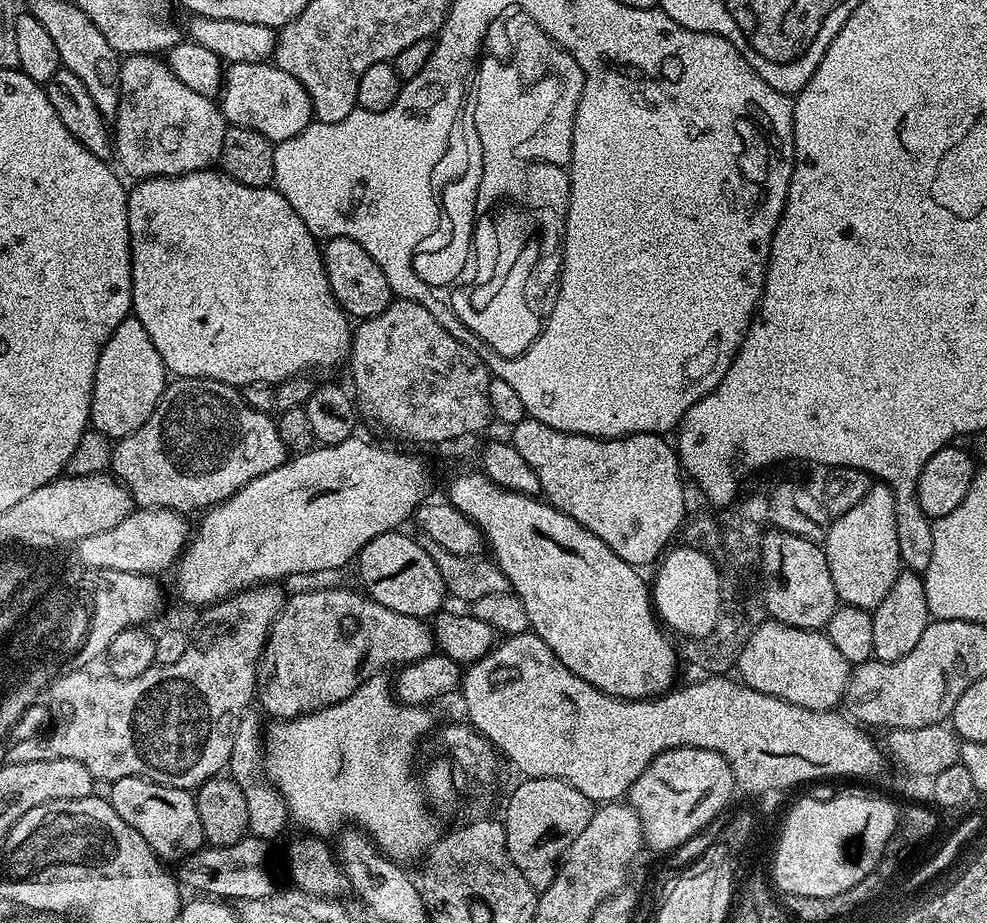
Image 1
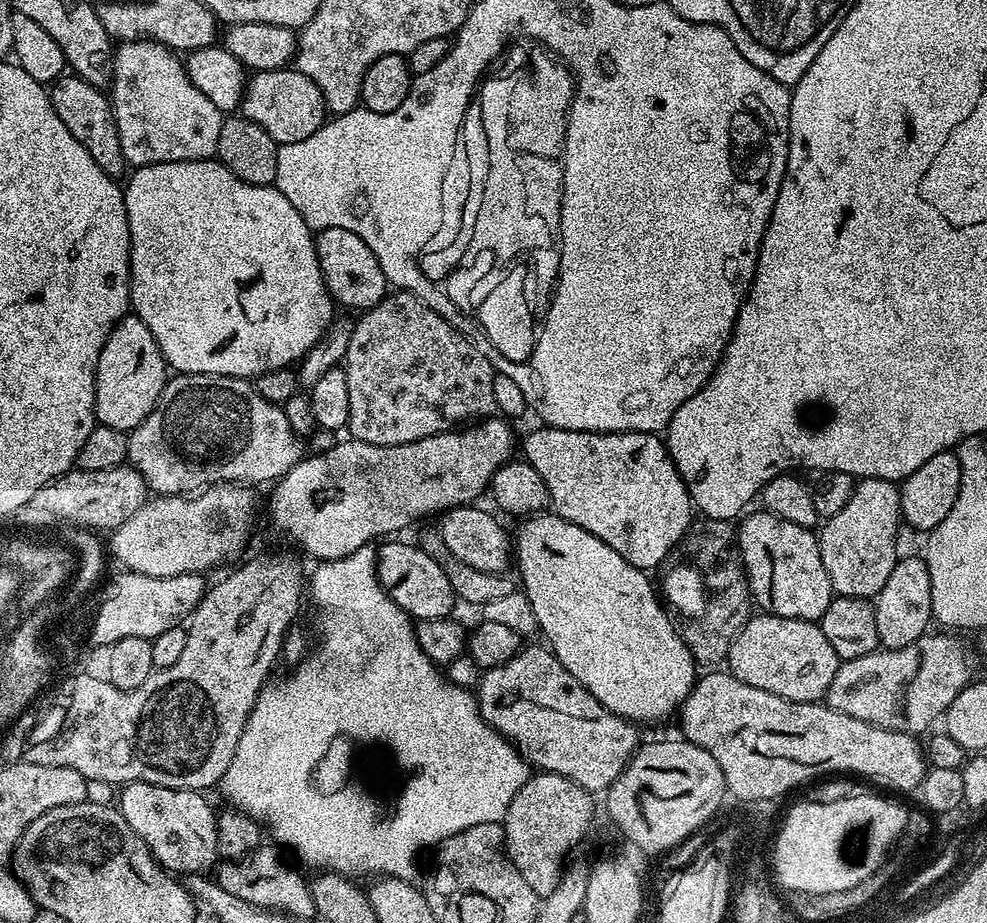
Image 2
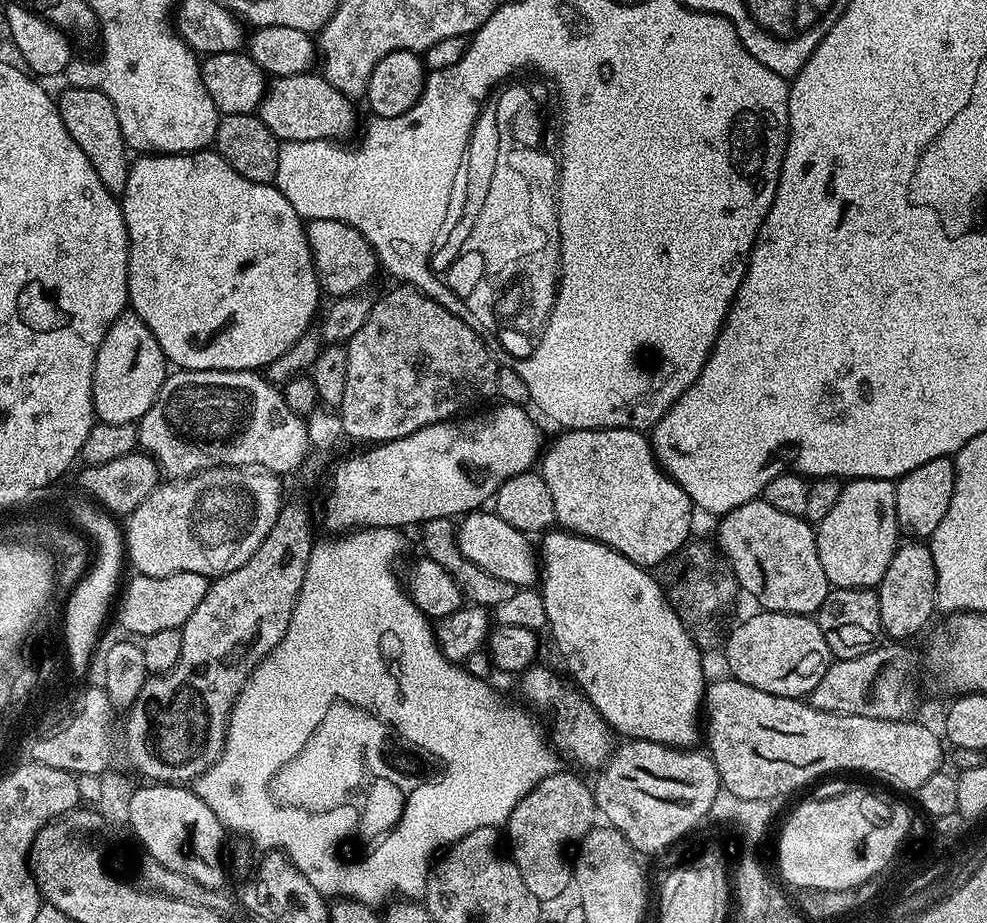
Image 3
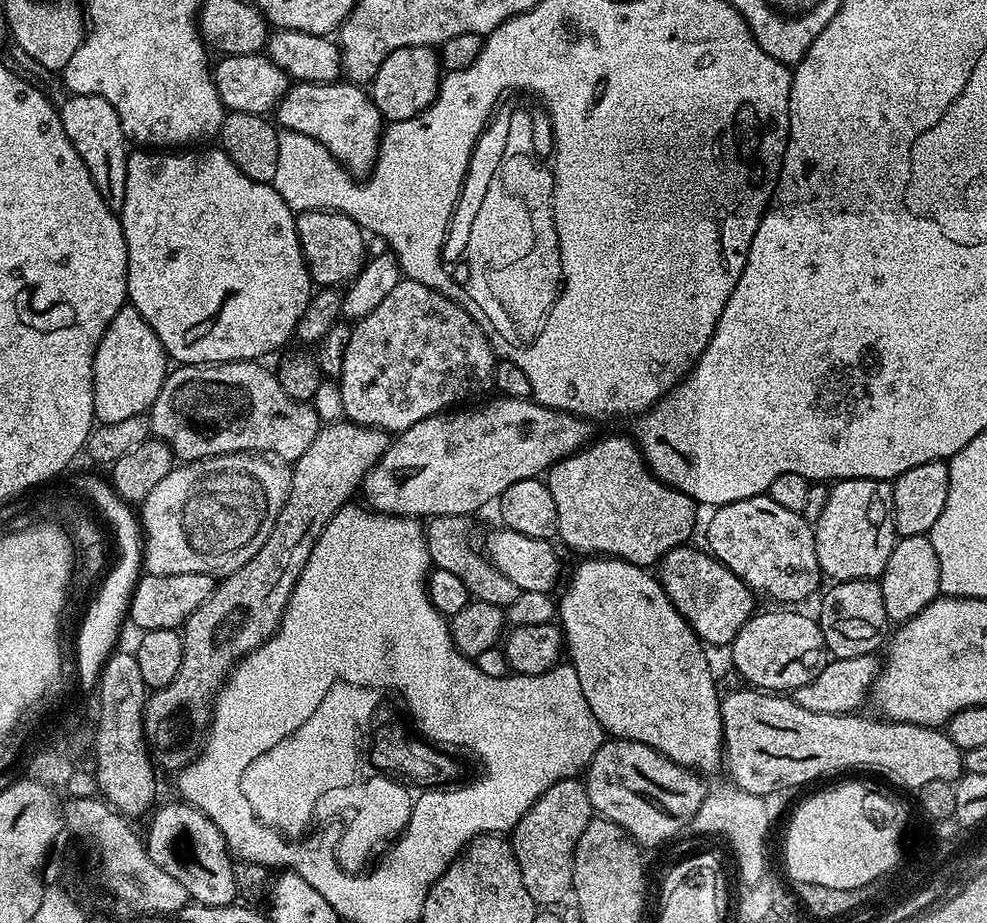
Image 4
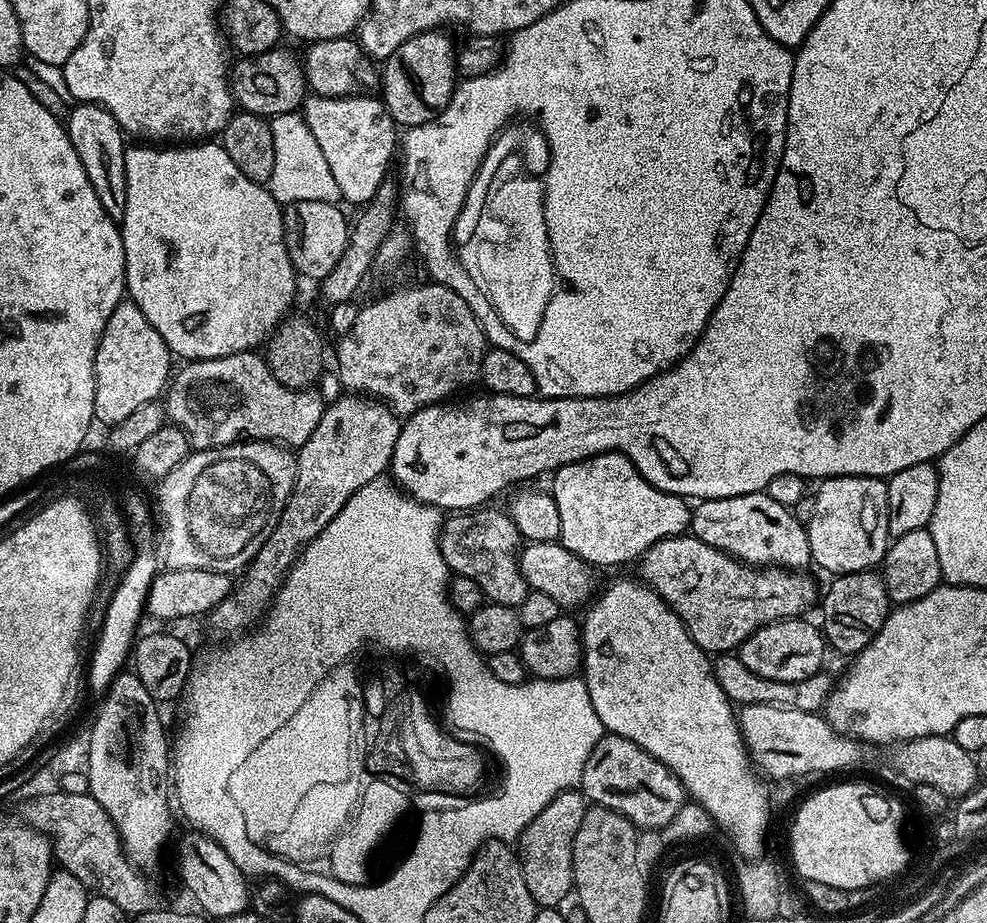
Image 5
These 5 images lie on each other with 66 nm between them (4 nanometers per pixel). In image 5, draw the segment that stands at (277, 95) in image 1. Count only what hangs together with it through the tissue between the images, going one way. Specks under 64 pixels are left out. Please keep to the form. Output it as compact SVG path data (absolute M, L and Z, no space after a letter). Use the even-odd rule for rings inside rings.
M357 94L352 96L322 97L309 95L302 105L302 115L310 134L314 134L314 142L318 142L318 150L326 158L326 166L330 166L330 174L334 174L334 182L338 182L340 200L363 206L374 198L380 183L386 178L384 172L392 160L392 151L398 148L398 125L388 112L383 99Z

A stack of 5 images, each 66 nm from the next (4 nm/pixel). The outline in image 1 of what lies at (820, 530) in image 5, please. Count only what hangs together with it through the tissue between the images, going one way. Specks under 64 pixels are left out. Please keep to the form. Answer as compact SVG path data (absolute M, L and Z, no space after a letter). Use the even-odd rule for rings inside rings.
M883 482L873 483L872 489L866 498L862 498L862 502L858 502L858 506L846 510L846 514L835 517L829 523L822 547L826 554L826 566L830 566L830 578L834 578L837 601L869 610L877 608L902 571L896 496L892 489Z

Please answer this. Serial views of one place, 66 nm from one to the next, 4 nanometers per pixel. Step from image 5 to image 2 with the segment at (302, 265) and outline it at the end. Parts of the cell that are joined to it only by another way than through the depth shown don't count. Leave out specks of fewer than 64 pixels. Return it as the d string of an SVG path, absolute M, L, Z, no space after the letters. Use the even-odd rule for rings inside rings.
M322 228L315 233L314 239L324 287L339 307L341 304L344 308L367 310L384 299L389 282L382 274L382 266L378 266L378 258L374 258L370 246L366 246L358 234L350 234L350 230L341 228Z

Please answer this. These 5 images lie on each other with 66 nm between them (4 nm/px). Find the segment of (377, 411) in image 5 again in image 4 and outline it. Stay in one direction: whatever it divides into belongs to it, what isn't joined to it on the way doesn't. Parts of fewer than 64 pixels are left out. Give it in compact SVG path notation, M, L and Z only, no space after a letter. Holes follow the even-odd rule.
M358 422L343 423L325 423L314 442L306 446L306 454L302 454L291 465L292 481L288 497L282 510L278 510L278 518L274 522L274 530L270 530L270 538L262 542L258 554L254 554L254 558L250 558L246 566L223 577L213 587L210 598L206 598L206 602L202 602L202 606L198 606L198 610L194 610L194 614L190 614L184 621L184 653L178 678L174 678L170 686L155 689L144 702L144 738L148 742L148 751L152 753L152 763L157 769L164 771L165 768L166 771L176 774L200 755L212 723L217 692L240 659L258 650L258 646L265 644L278 630L282 614L290 602L290 594L314 550L314 542L339 508L345 507L355 492L357 495L358 489L363 485L364 476L388 449L389 433L381 432L378 428L367 428Z

